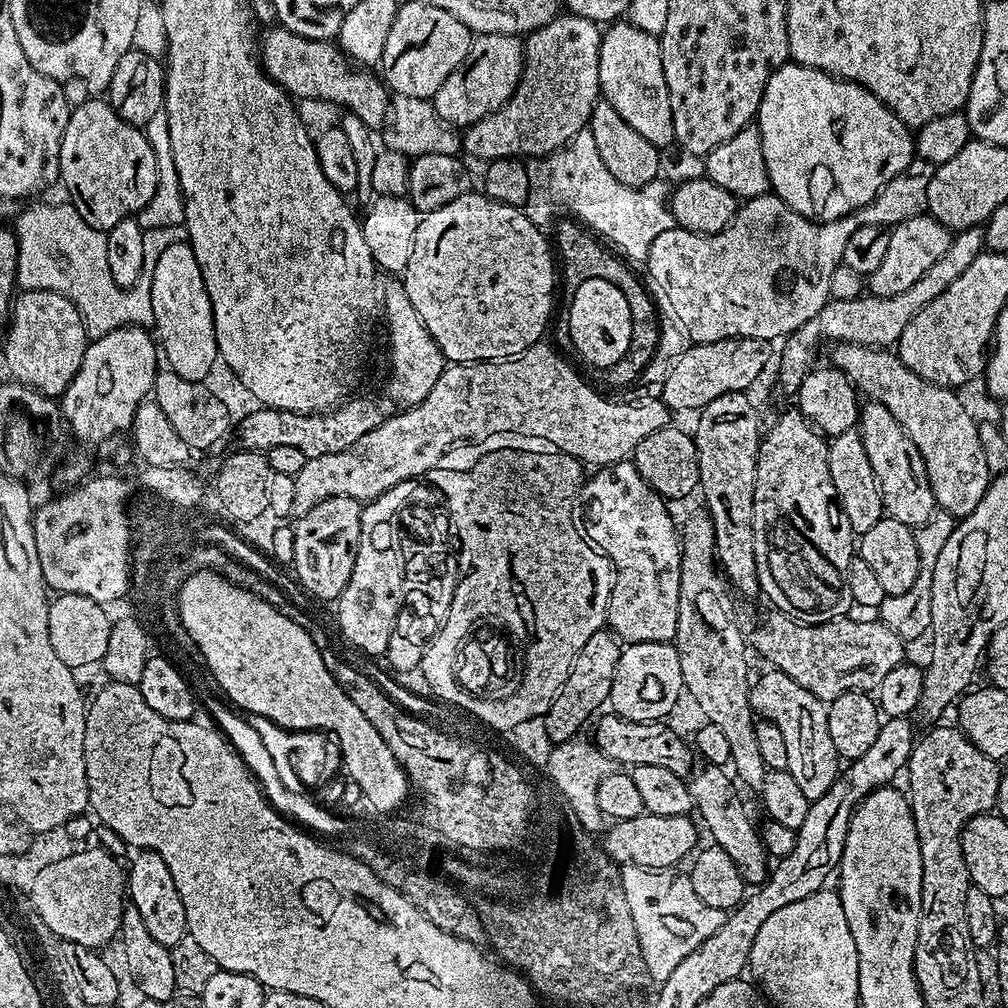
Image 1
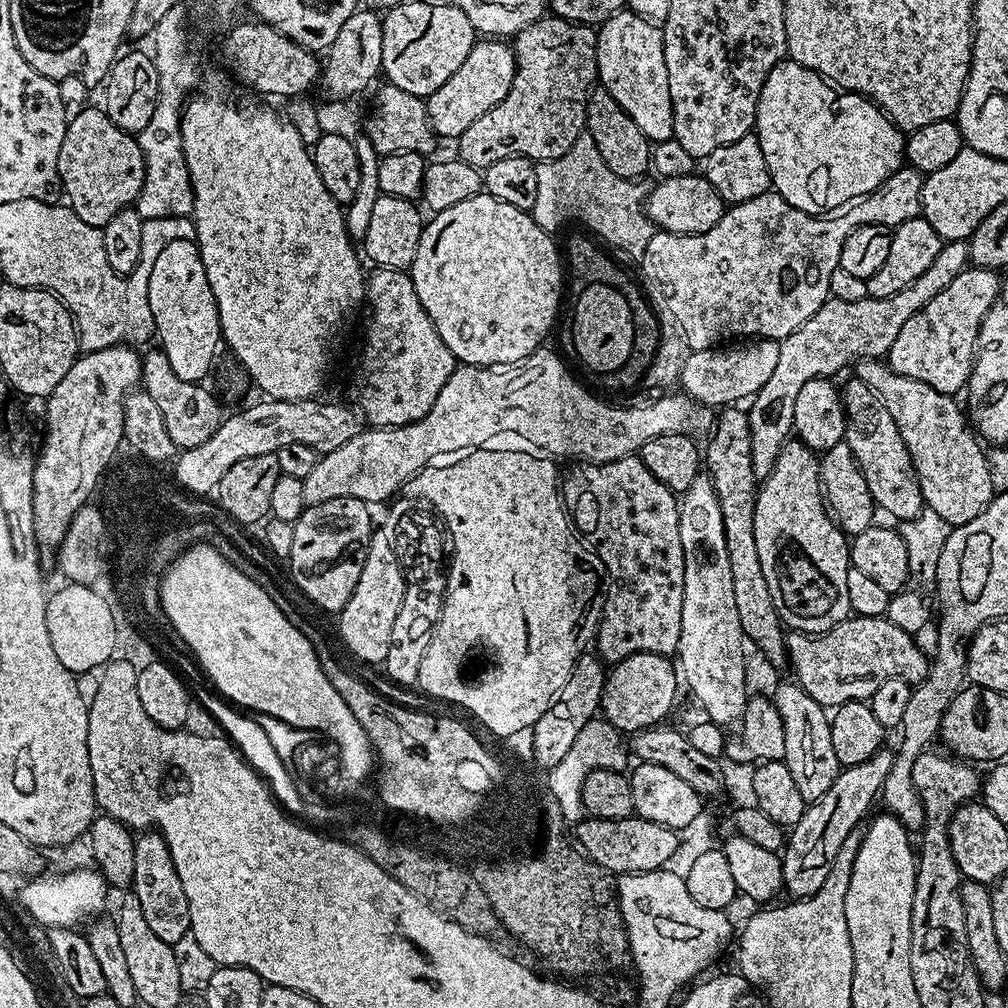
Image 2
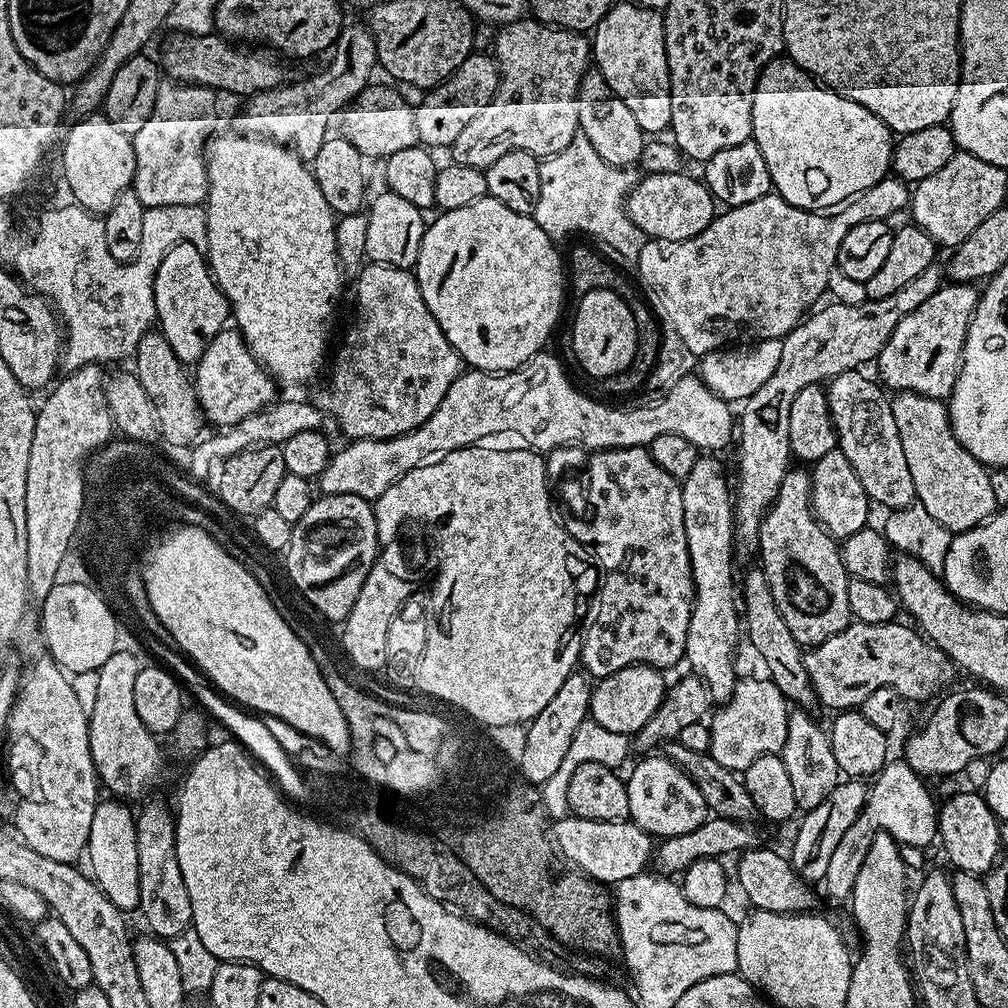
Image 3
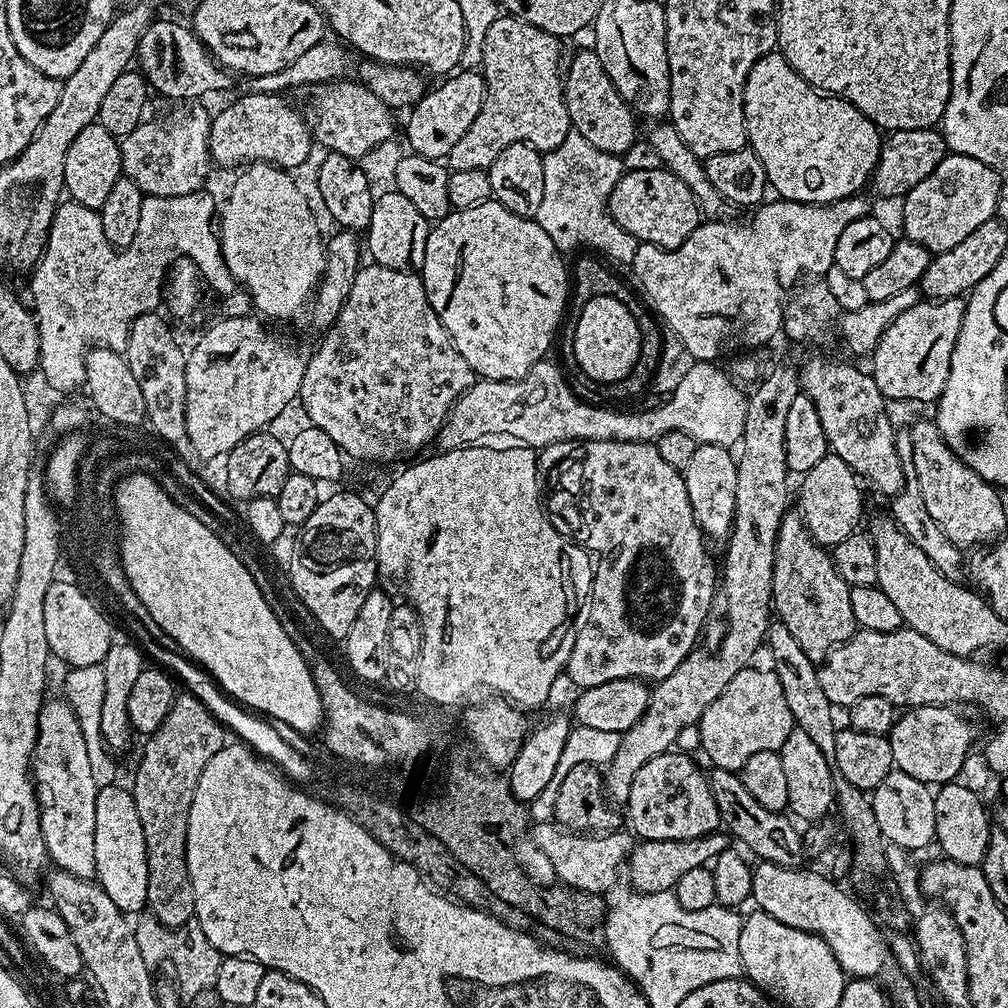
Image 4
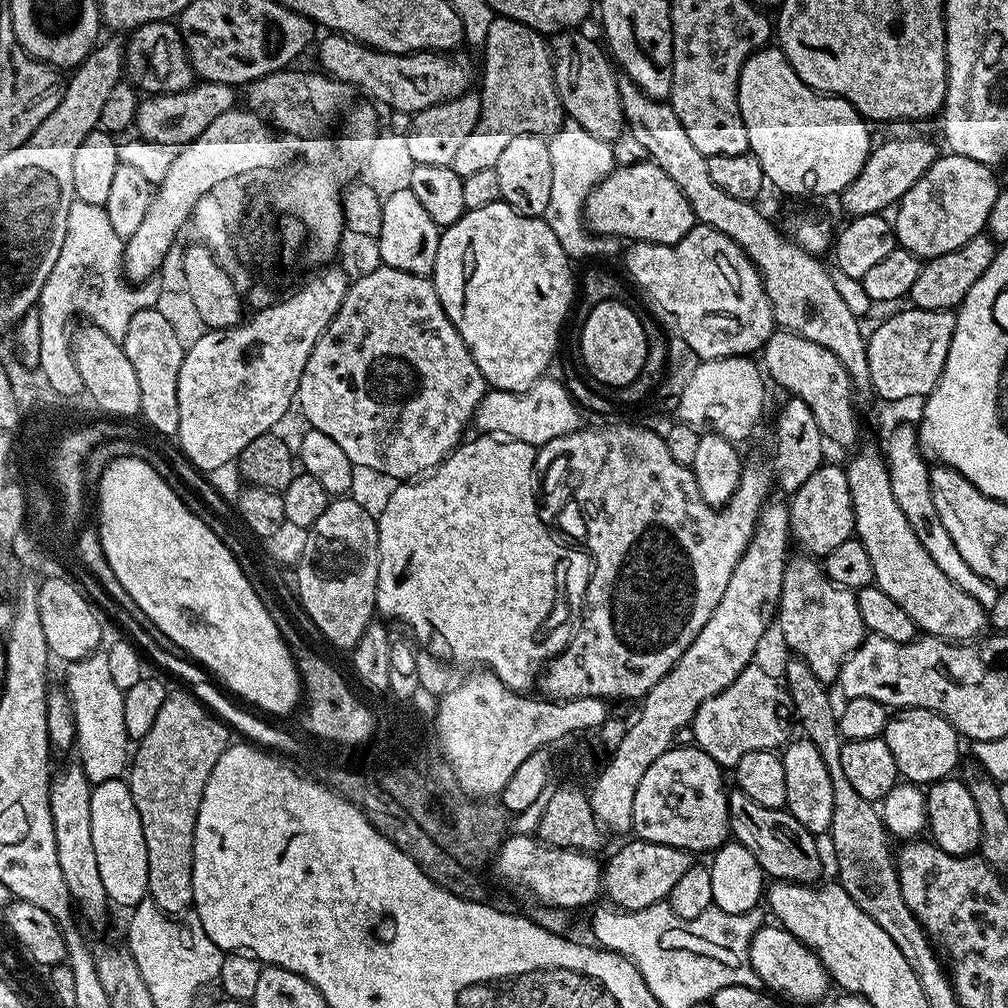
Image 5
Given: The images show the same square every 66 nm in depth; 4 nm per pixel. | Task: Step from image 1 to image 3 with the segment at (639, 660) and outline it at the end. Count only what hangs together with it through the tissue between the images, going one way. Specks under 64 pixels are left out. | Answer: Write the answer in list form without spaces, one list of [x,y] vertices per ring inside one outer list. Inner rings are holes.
[[[635,664],[626,666],[609,676],[601,676],[595,681],[590,706],[590,719],[598,723],[603,729],[612,730],[626,737],[635,737],[637,732],[654,718],[654,710],[662,706],[666,683],[665,673],[659,668],[651,668],[649,664]]]

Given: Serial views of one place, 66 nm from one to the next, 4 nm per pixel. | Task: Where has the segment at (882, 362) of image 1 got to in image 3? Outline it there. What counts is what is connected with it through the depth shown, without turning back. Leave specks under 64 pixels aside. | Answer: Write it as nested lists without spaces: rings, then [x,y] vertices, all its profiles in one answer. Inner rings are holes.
[[[896,392],[891,397],[894,422],[902,438],[902,454],[906,454],[906,466],[910,466],[910,478],[914,478],[916,500],[926,506],[930,518],[938,522],[949,532],[955,534],[976,528],[997,511],[991,471],[958,438],[952,429],[952,419],[948,417],[948,406],[945,401],[935,400],[929,396],[920,396],[917,392]]]

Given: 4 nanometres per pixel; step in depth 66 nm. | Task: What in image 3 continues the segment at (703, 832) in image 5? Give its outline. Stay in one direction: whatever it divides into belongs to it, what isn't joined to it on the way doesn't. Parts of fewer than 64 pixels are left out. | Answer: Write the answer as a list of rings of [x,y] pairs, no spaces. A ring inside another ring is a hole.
[[[648,754],[632,768],[632,773],[627,773],[626,783],[628,786],[628,797],[630,798],[630,814],[628,819],[646,830],[653,838],[667,838],[670,836],[681,836],[690,834],[690,830],[698,830],[704,820],[709,819],[710,813],[706,802],[702,798],[702,790],[694,786],[694,782],[687,776],[674,761],[669,760],[664,754]]]

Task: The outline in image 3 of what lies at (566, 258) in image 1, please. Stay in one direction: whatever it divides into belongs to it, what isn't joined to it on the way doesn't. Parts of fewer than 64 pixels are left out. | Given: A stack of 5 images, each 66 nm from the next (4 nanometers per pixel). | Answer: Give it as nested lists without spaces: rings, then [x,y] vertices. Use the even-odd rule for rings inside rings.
[[[576,248],[572,252],[572,257],[567,257],[566,272],[570,277],[570,284],[579,290],[589,292],[595,288],[609,288],[614,294],[618,294],[636,313],[636,356],[632,359],[632,365],[625,372],[619,372],[613,376],[599,381],[598,388],[604,392],[609,392],[612,396],[624,396],[627,392],[640,392],[644,383],[648,380],[650,370],[658,358],[660,349],[660,334],[662,331],[661,321],[657,320],[656,313],[644,299],[641,289],[635,283],[632,284],[611,264],[608,260],[603,260],[592,248]]]

